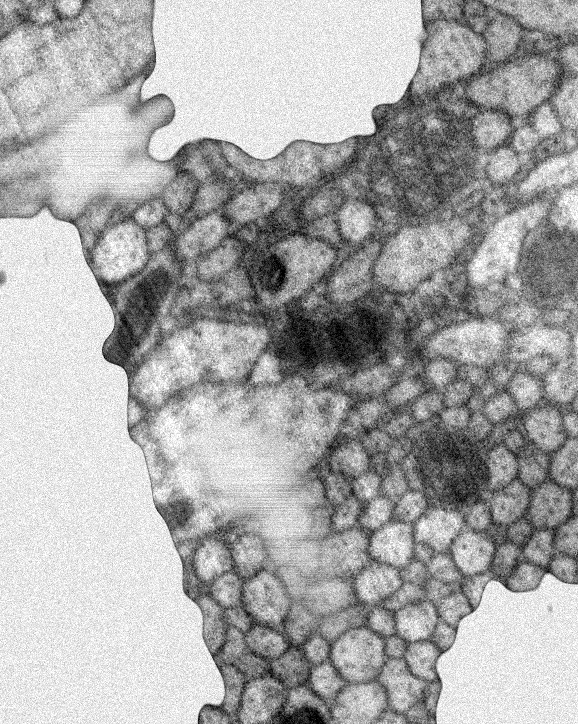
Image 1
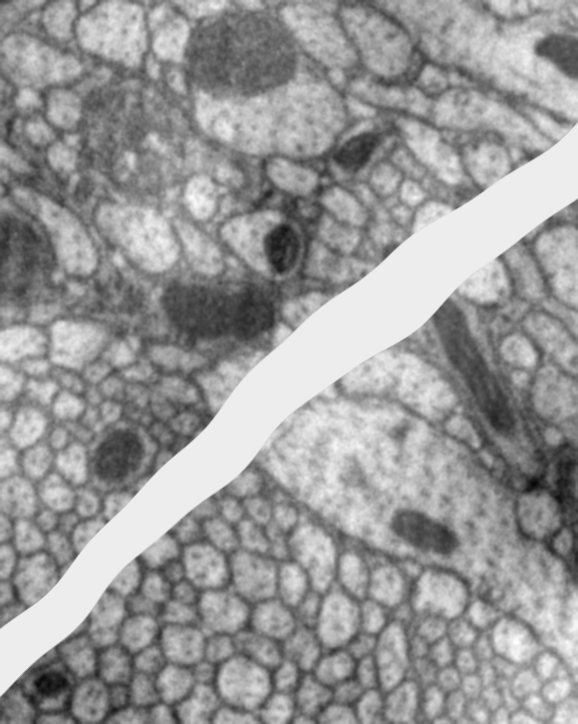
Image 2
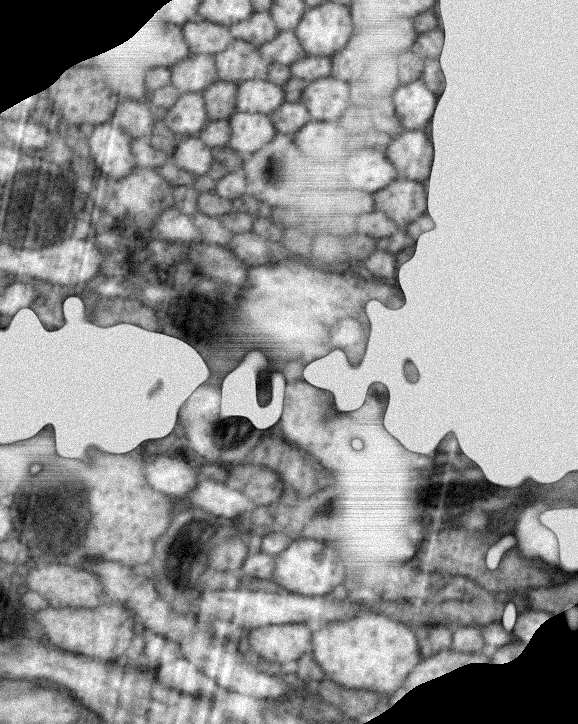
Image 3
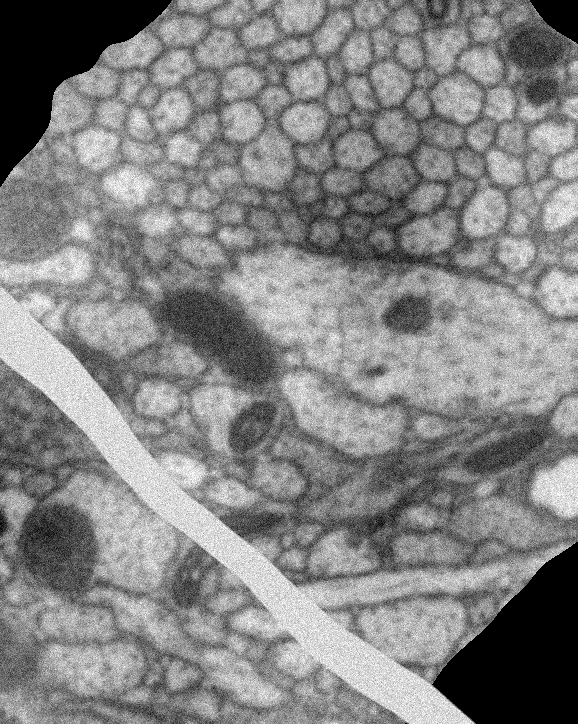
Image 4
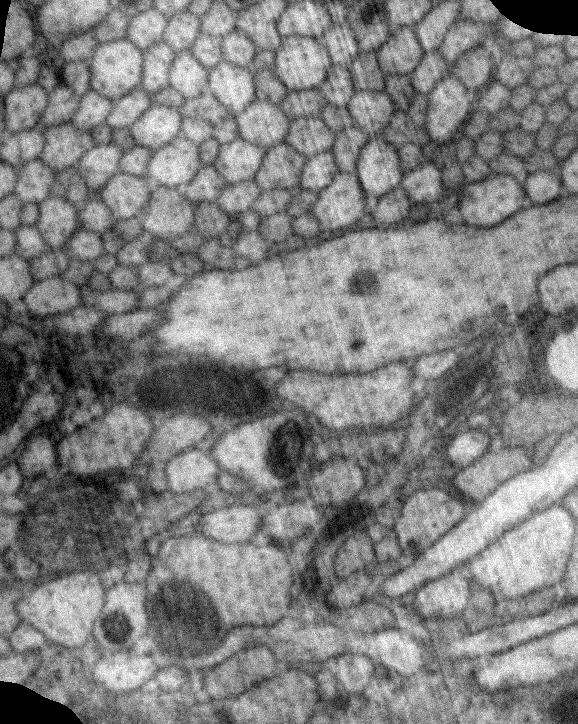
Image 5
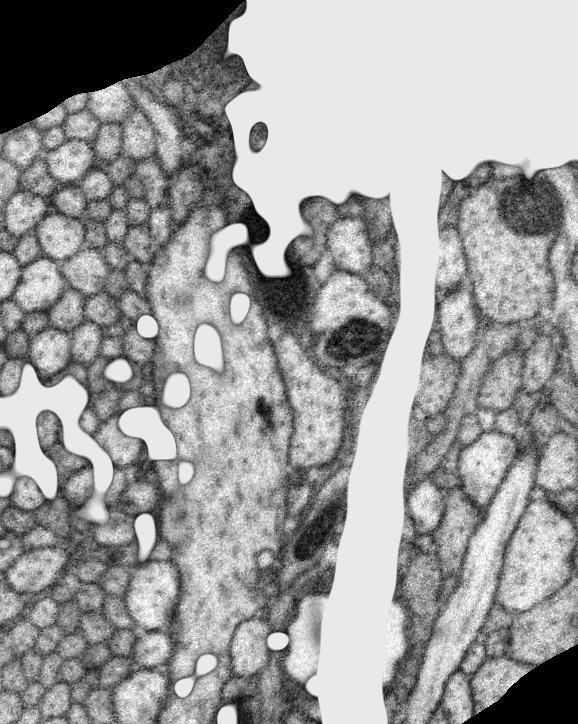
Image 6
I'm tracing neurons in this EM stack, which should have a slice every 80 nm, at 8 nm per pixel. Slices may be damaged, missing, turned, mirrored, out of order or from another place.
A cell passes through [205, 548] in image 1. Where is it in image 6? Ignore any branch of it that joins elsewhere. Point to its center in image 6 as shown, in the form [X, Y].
[114, 528]

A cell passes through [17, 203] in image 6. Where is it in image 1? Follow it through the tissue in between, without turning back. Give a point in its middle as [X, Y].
[508, 504]

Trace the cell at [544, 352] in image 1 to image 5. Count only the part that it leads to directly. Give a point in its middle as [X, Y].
[11, 278]

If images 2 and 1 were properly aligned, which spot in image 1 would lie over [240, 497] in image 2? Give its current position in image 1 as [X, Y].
[356, 475]

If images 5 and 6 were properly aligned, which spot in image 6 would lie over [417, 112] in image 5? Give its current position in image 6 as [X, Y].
[40, 537]

